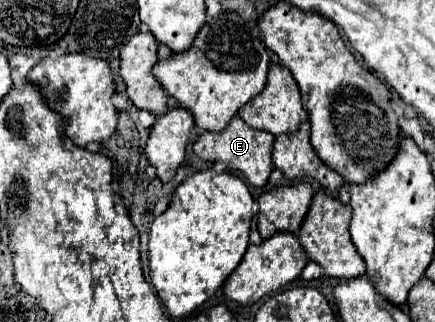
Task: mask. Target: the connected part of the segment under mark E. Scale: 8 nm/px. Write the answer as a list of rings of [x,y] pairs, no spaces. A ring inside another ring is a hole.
[[[235,116],[223,132],[199,134],[199,138],[193,142],[193,152],[201,160],[207,160],[207,162],[225,162],[229,166],[229,170],[241,172],[253,186],[265,186],[267,178],[273,170],[273,162],[271,162],[273,140],[275,140],[273,134],[255,130],[255,128],[247,126],[247,122],[243,122],[241,116]]]

